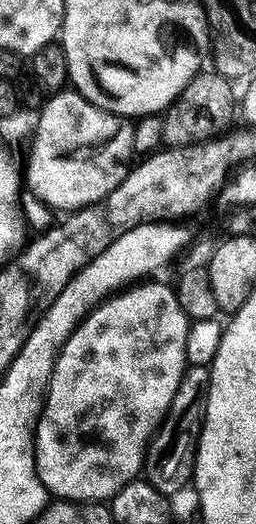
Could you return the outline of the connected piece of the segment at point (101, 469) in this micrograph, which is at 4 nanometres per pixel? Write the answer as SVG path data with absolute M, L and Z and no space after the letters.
M140 281L119 293L113 294L103 302L97 304L83 319L77 323L76 328L70 333L64 347L56 356L56 364L52 375L46 384L46 394L42 399L39 416L34 424L34 450L36 452L36 475L40 484L46 488L49 496L56 499L71 499L77 503L89 501L108 501L122 489L122 485L131 483L141 474L144 466L144 454L148 452L148 442L152 440L160 423L170 409L170 401L174 401L174 393L178 393L178 385L182 381L184 372L189 366L186 357L186 337L190 320L188 315L178 305L178 297L171 286L156 281Z

